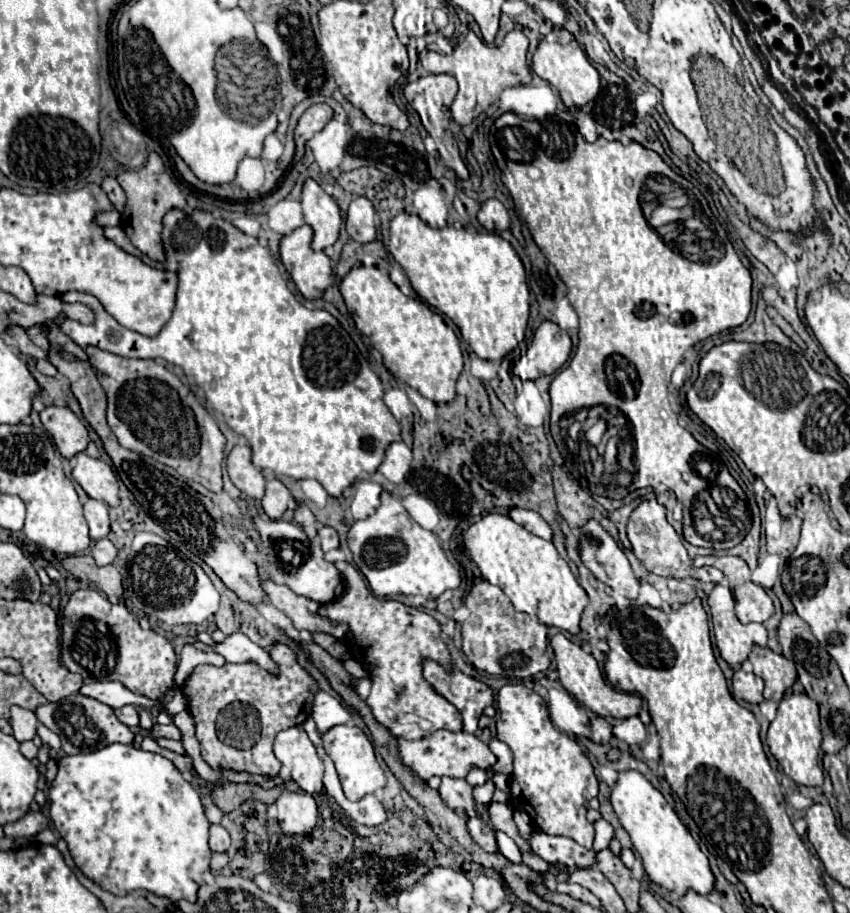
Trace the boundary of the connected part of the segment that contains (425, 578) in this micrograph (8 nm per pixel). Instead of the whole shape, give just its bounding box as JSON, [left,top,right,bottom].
[348,491,460,599]

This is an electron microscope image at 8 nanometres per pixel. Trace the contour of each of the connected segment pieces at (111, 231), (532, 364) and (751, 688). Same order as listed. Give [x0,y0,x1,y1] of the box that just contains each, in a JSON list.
[[104,227,140,257],[512,321,572,381],[732,669,764,703]]

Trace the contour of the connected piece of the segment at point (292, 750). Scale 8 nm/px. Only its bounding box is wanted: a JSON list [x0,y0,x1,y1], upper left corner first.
[274,725,324,795]

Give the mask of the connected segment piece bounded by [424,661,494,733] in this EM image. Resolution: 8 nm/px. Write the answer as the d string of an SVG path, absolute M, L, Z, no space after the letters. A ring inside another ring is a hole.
M436 661L424 663L424 677L432 687L446 697L464 717L464 731L474 733L478 729L478 719L486 707L494 703L492 689L482 681L460 673L456 667L452 673L446 673Z

